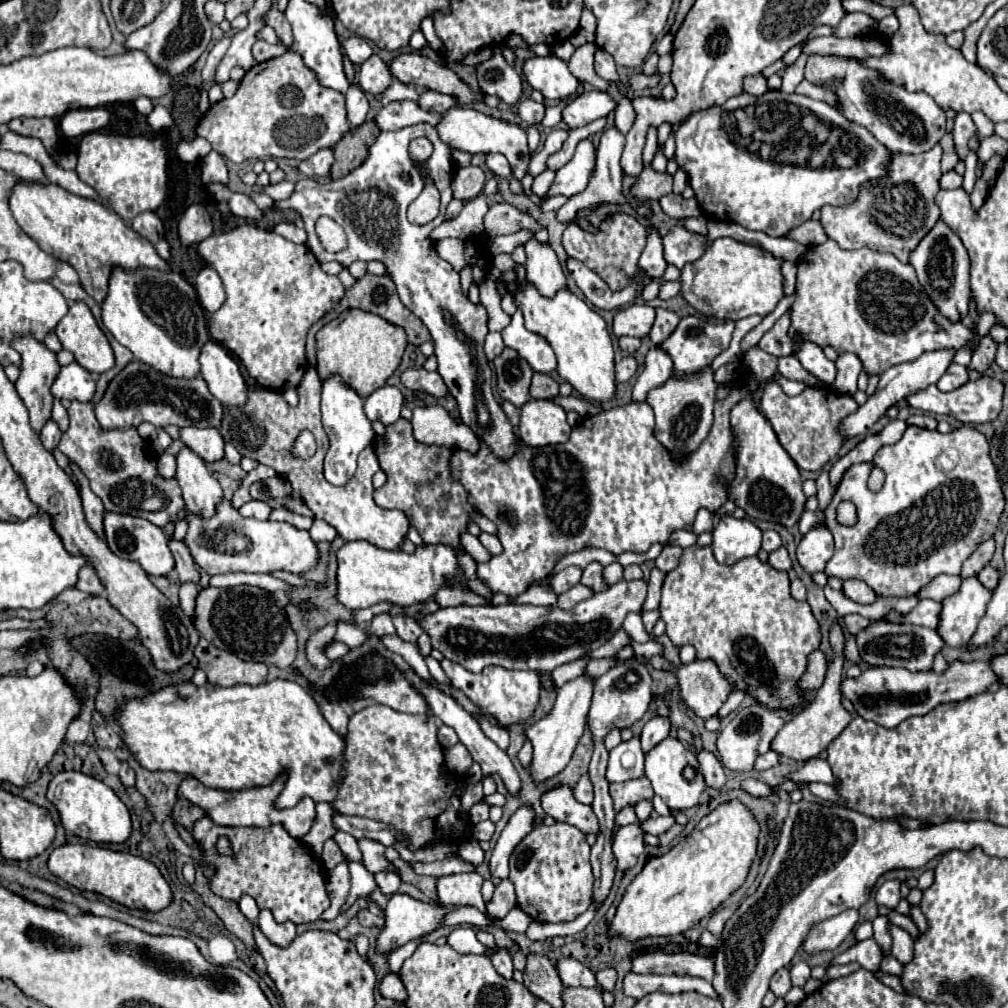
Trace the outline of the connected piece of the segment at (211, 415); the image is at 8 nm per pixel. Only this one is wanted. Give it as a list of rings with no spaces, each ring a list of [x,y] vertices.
[[[131,360],[107,386],[103,398],[95,404],[95,418],[103,430],[127,430],[137,428],[141,422],[149,422],[153,426],[175,424],[183,426],[211,426],[219,428],[223,418],[221,402],[207,390],[207,382],[201,376],[197,378],[173,378],[163,374],[149,364],[139,360]]]

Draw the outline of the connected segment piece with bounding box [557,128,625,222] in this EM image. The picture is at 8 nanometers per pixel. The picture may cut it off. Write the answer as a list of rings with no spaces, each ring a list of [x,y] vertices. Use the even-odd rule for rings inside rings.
[[[607,128],[603,132],[603,138],[601,138],[601,144],[597,148],[597,160],[595,160],[595,170],[593,170],[593,176],[587,184],[587,188],[575,196],[571,196],[559,210],[557,210],[557,218],[561,222],[571,222],[577,214],[577,210],[583,210],[583,208],[593,208],[593,206],[599,206],[599,204],[605,204],[605,202],[619,202],[623,204],[625,202],[625,196],[621,194],[621,154],[623,154],[623,142],[625,142],[625,136],[619,134],[619,130],[615,128]]]

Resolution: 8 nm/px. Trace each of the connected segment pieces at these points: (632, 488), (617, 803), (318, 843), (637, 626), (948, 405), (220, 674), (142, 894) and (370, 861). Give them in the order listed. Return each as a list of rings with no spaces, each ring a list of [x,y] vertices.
[[[753,346],[753,348],[743,356],[741,366],[743,366],[743,372],[749,372],[749,380],[747,380],[745,384],[733,388],[731,394],[729,394],[729,398],[715,402],[715,420],[713,420],[713,426],[711,426],[709,436],[703,440],[703,444],[699,446],[699,450],[697,450],[687,462],[683,462],[683,464],[675,464],[675,462],[671,460],[671,456],[667,454],[667,450],[663,450],[663,446],[655,440],[655,436],[653,436],[655,420],[653,420],[653,414],[651,414],[651,406],[647,406],[647,402],[629,402],[629,404],[625,404],[625,406],[617,406],[617,408],[605,410],[605,412],[601,412],[601,414],[589,416],[587,420],[583,420],[579,426],[573,428],[571,438],[569,438],[565,444],[531,448],[531,446],[527,446],[523,440],[519,440],[515,454],[513,454],[511,458],[507,458],[507,460],[497,458],[497,456],[493,454],[493,450],[491,450],[483,440],[479,440],[479,452],[475,452],[475,454],[471,454],[469,450],[453,450],[453,454],[451,454],[451,458],[449,458],[451,476],[453,476],[455,480],[459,480],[459,482],[463,484],[463,488],[467,490],[469,504],[475,506],[475,508],[477,508],[483,516],[487,516],[491,522],[495,522],[495,526],[497,526],[497,538],[501,540],[501,544],[503,544],[503,548],[505,548],[505,552],[502,552],[500,555],[493,556],[486,563],[478,564],[477,576],[479,576],[493,592],[503,592],[503,594],[507,594],[509,598],[515,598],[517,594],[525,592],[527,586],[529,586],[533,580],[539,580],[539,578],[547,576],[547,574],[555,568],[555,564],[557,564],[563,556],[567,556],[567,554],[571,554],[571,552],[577,552],[577,550],[583,550],[583,548],[589,548],[589,546],[591,546],[591,548],[605,548],[605,550],[611,550],[611,552],[615,552],[615,554],[621,554],[621,552],[627,552],[627,550],[637,552],[637,554],[643,554],[643,552],[649,550],[649,546],[651,546],[653,542],[667,542],[673,530],[679,530],[679,528],[685,528],[687,524],[693,524],[693,520],[695,520],[699,508],[707,508],[709,512],[719,510],[719,506],[727,500],[727,490],[723,488],[723,478],[731,478],[731,474],[735,472],[735,460],[733,460],[733,450],[731,450],[729,410],[731,410],[731,406],[733,406],[735,402],[739,402],[739,398],[743,398],[743,396],[747,396],[747,394],[751,394],[753,400],[755,400],[757,406],[759,406],[759,390],[763,390],[763,386],[773,380],[773,374],[775,374],[775,370],[777,370],[777,358],[771,356],[771,354],[767,354],[767,352],[763,352],[761,348]]]
[[[645,776],[637,778],[637,780],[609,784],[609,792],[611,792],[613,806],[617,812],[625,806],[635,806],[641,800],[653,800],[653,796],[655,796],[651,782]]]
[[[319,802],[317,804],[317,820],[315,820],[315,826],[307,834],[307,838],[303,838],[303,842],[307,846],[311,846],[311,850],[313,850],[313,854],[317,858],[321,856],[321,848],[323,848],[325,841],[332,838],[335,832],[337,832],[331,826],[331,814],[333,814],[333,808],[327,802]]]
[[[627,614],[623,628],[627,630],[627,634],[635,640],[635,642],[647,642],[651,636],[645,632],[643,622],[641,622],[641,614]]]
[[[981,376],[975,382],[967,382],[957,390],[951,392],[941,392],[937,386],[929,386],[927,390],[921,390],[919,394],[913,394],[911,398],[907,398],[909,406],[919,408],[923,412],[933,412],[933,414],[947,414],[963,424],[983,424],[983,422],[991,422],[995,420],[1001,410],[1003,410],[1003,382],[991,376]]]
[[[205,638],[199,640],[195,656],[199,660],[199,668],[205,670],[207,680],[223,688],[235,684],[257,686],[267,678],[267,666],[263,662],[245,662],[231,652],[219,650]]]
[[[63,844],[49,856],[49,872],[79,890],[97,892],[127,908],[159,912],[171,902],[171,888],[157,866],[141,856],[127,852],[115,852],[89,844]]]
[[[363,838],[359,840],[359,848],[361,848],[361,854],[363,854],[363,866],[369,870],[369,872],[379,872],[379,870],[387,870],[387,868],[395,868],[391,862],[385,860],[385,846],[381,842],[375,842],[375,840],[369,840],[369,838]]]

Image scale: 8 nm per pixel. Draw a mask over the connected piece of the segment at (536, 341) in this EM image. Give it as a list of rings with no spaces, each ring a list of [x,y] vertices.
[[[517,310],[511,316],[511,324],[503,328],[501,334],[503,334],[505,346],[517,350],[519,356],[525,358],[535,372],[545,372],[545,374],[553,372],[557,368],[557,358],[551,344],[543,336],[529,332],[521,320],[523,320],[523,314],[519,314]]]

